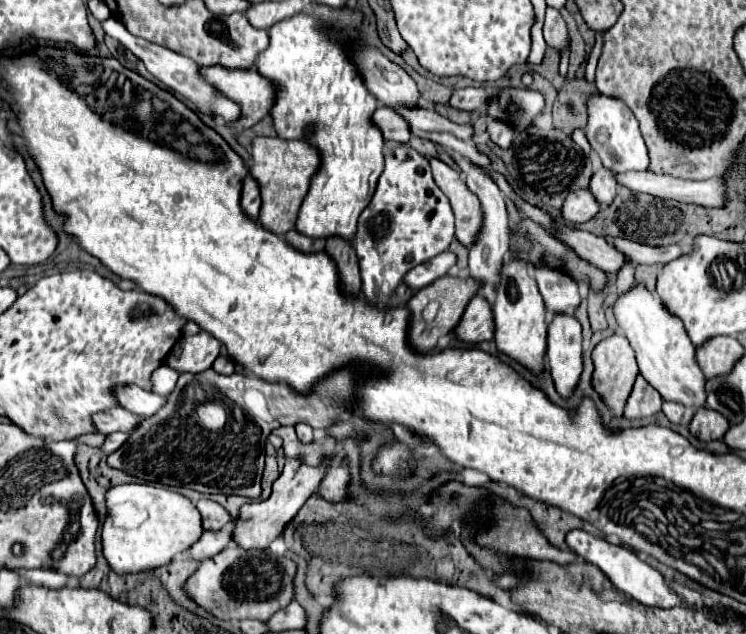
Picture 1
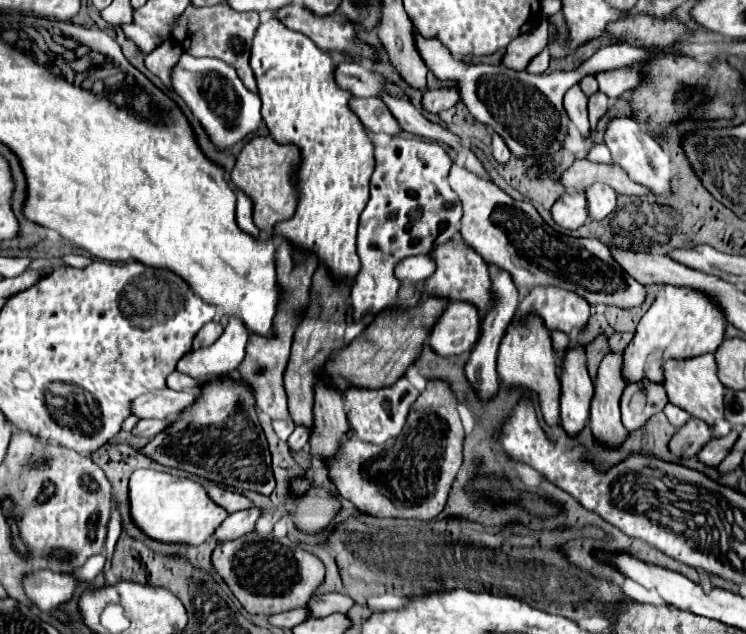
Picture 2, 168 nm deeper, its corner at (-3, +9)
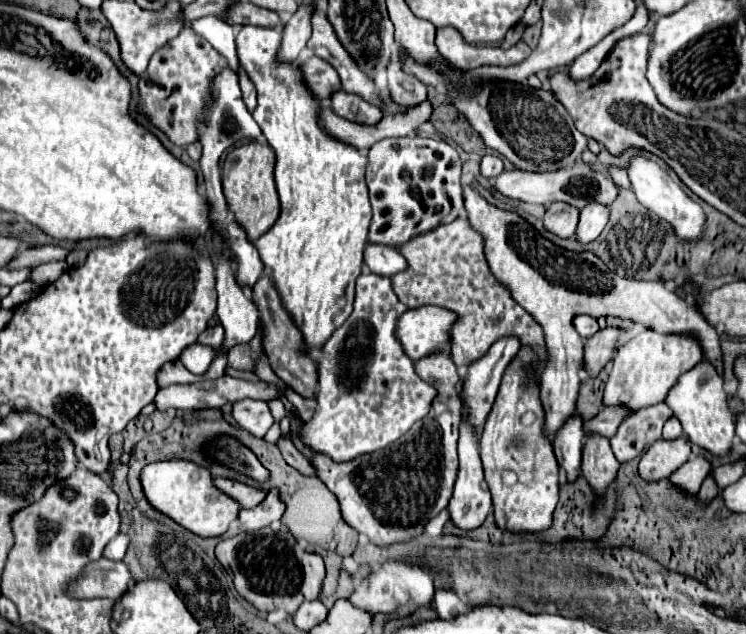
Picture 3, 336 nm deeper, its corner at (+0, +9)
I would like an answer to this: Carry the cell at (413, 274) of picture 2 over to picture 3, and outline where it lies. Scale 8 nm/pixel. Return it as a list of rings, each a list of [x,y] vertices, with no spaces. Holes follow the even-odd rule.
[[[367,242],[365,246],[365,264],[373,274],[379,276],[393,276],[395,272],[405,270],[405,258],[393,250],[387,248],[385,244],[371,244]]]

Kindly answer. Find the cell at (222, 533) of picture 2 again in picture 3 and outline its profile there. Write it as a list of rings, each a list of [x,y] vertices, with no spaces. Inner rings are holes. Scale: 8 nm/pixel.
[[[271,488],[267,498],[259,506],[255,506],[251,510],[243,508],[239,512],[239,520],[241,520],[243,528],[247,528],[247,530],[261,530],[261,528],[269,526],[271,522],[281,520],[283,512],[285,512],[285,504],[279,498],[279,488]]]

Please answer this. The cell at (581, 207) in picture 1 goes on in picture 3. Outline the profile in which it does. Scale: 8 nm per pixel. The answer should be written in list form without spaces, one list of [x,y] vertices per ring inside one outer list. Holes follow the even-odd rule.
[[[551,204],[543,216],[543,226],[547,232],[559,238],[571,238],[575,234],[579,220],[579,210],[573,210],[569,204]]]

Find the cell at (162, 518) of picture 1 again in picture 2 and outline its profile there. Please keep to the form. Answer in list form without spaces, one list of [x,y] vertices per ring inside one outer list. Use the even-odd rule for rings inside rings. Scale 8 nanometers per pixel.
[[[136,470],[128,482],[128,498],[130,498],[130,516],[134,524],[152,540],[164,544],[186,544],[198,546],[228,516],[220,506],[208,500],[206,490],[188,478],[176,478],[166,472],[156,470]]]

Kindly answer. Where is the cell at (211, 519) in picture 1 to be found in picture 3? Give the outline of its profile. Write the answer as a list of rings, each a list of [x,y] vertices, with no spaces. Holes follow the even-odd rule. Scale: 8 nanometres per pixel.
[[[215,478],[217,488],[221,488],[223,492],[227,492],[229,496],[237,498],[239,504],[243,508],[255,508],[259,502],[263,502],[263,498],[267,496],[265,490],[261,488],[253,488],[249,484],[243,484],[239,480],[231,480],[231,478]]]

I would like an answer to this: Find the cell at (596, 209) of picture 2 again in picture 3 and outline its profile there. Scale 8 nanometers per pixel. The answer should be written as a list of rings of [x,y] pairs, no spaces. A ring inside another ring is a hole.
[[[587,204],[579,216],[579,224],[577,224],[577,232],[575,232],[577,242],[589,244],[589,242],[597,240],[607,224],[607,218],[609,218],[609,214],[603,204]]]

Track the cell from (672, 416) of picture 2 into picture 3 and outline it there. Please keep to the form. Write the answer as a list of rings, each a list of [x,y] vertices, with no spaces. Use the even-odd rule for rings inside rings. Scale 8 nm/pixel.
[[[671,418],[665,428],[663,428],[663,440],[675,440],[683,436],[683,428],[681,428],[681,422],[677,422],[675,418]]]

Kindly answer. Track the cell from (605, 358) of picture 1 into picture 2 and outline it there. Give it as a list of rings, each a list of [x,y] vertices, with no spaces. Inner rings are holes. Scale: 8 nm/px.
[[[610,350],[600,368],[598,378],[594,382],[594,398],[590,404],[590,428],[596,440],[602,440],[610,446],[618,446],[628,436],[622,420],[620,420],[620,398],[628,382],[622,372],[624,354]]]

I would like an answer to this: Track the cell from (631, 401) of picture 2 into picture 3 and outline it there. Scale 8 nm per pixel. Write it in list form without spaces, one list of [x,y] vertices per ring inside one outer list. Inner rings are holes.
[[[621,406],[603,408],[595,418],[591,418],[589,422],[583,422],[583,432],[585,436],[591,436],[591,434],[599,434],[605,438],[613,436],[613,430],[617,430],[617,424],[621,424],[625,416],[629,416],[629,410]]]

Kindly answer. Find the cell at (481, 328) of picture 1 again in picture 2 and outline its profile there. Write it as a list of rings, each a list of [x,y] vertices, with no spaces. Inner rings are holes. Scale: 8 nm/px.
[[[454,300],[442,312],[436,328],[430,332],[430,346],[440,356],[470,352],[480,340],[480,312],[474,304]]]

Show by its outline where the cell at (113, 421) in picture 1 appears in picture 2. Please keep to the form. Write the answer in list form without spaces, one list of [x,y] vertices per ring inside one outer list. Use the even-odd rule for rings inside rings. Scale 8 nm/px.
[[[156,390],[144,396],[138,396],[132,404],[130,404],[130,412],[134,416],[142,418],[174,418],[178,416],[186,404],[190,404],[194,400],[194,392],[174,392],[174,390]]]

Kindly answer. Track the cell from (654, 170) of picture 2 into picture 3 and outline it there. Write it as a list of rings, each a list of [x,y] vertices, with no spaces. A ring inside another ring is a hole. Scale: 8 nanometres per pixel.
[[[635,156],[631,160],[631,166],[629,166],[627,172],[629,172],[629,178],[631,178],[633,192],[635,192],[637,200],[649,212],[653,212],[655,216],[659,216],[661,220],[665,220],[673,228],[675,238],[685,240],[685,242],[699,242],[699,240],[703,240],[703,230],[705,230],[705,212],[703,212],[703,208],[697,202],[693,202],[679,188],[679,184],[675,184],[669,178],[669,174],[665,170],[661,170],[653,160],[645,160],[641,156]]]

